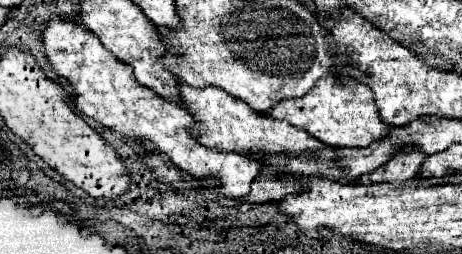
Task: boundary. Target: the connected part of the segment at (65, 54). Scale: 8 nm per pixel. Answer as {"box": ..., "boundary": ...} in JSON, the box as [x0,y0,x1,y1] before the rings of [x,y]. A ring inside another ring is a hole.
{"box":[40,16,260,198],"boundary":[[[52,16],[50,24],[44,26],[40,40],[44,44],[44,54],[52,70],[74,86],[74,104],[84,116],[94,118],[120,136],[148,138],[158,146],[162,154],[174,162],[174,166],[188,172],[190,176],[200,180],[204,176],[218,178],[222,182],[218,192],[228,198],[244,198],[248,194],[252,180],[260,172],[260,162],[244,154],[218,152],[198,144],[188,132],[192,116],[186,112],[186,108],[176,102],[168,102],[154,90],[142,86],[134,78],[132,68],[114,60],[90,30],[70,20],[62,20],[60,16]]]}

